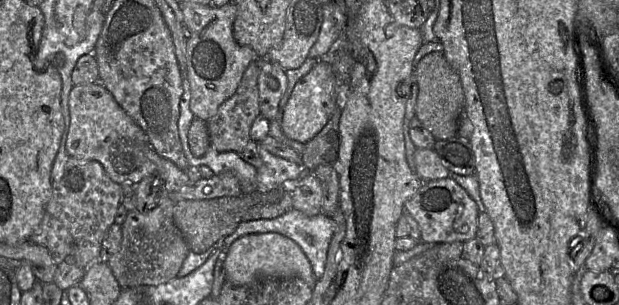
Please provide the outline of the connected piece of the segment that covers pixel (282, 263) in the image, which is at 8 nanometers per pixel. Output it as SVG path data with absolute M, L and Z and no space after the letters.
M276 232L249 234L237 239L226 251L224 268L226 281L236 286L247 285L261 278L297 277L313 288L317 281L301 247Z

